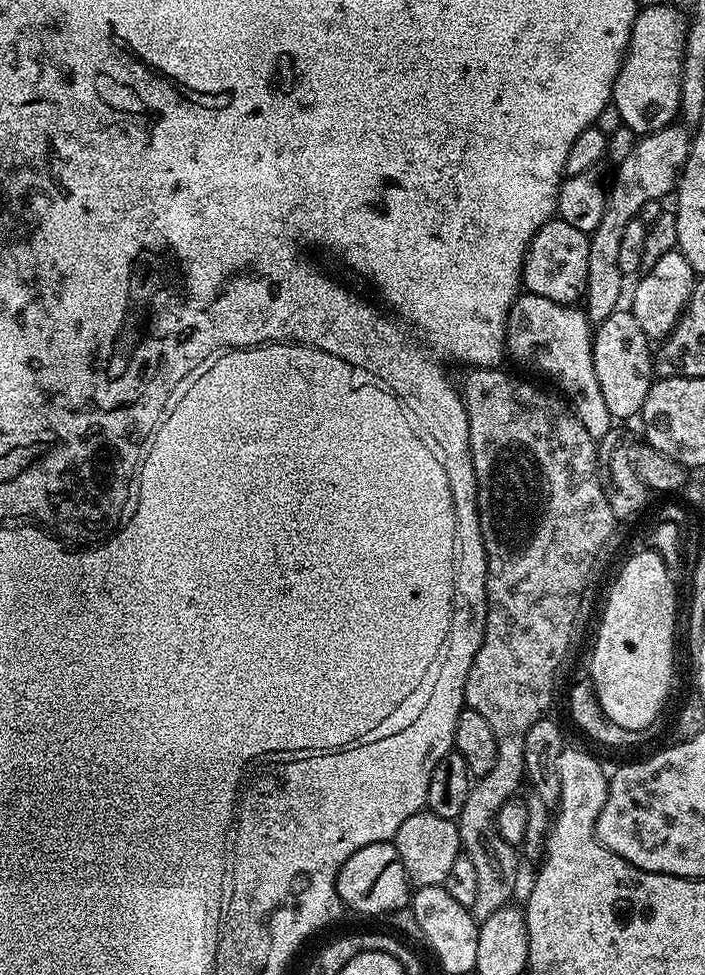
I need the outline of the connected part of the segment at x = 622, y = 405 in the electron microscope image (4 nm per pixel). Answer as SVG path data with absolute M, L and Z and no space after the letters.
M617 310L610 314L610 318L606 318L601 324L595 325L594 335L592 337L592 353L594 354L594 374L598 374L598 387L602 389L602 398L606 402L606 410L610 410L613 421L616 422L628 422L633 418L639 417L642 406L646 402L646 394L650 394L652 385L654 383L654 348L650 343L648 336L642 334L642 326L638 326L638 318L634 318L634 314L630 310Z

